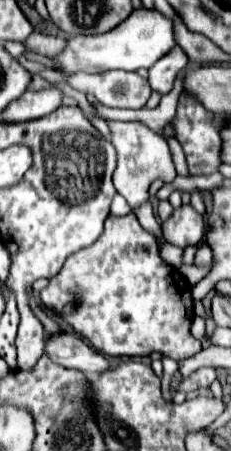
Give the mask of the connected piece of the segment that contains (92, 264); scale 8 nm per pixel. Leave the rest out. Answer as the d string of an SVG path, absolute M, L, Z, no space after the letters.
M133 211L123 217L109 215L103 235L93 245L79 249L71 257L67 257L63 269L55 277L51 277L49 285L39 293L39 297L47 309L57 313L99 353L111 357L143 357L159 351L175 361L181 361L201 351L201 341L195 339L189 331L193 319L191 289L185 277L159 257L155 237L139 225Z

